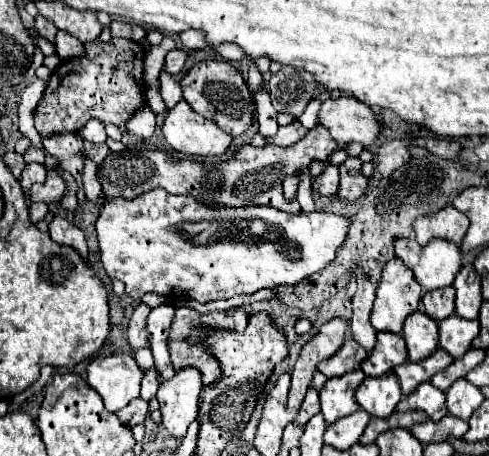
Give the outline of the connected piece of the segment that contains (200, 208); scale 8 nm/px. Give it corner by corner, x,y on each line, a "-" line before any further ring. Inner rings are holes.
154,189
148,191
136,199
106,199
104,207
100,209
98,221
96,221
96,233
98,233
98,243
100,243
100,255
102,255
102,265
106,269
106,273
110,275
110,279
120,279
126,285
126,293
134,299
140,301
140,297
144,293
158,293
164,297
190,297
196,299
198,303
208,303
214,299
230,299
234,295
242,295
242,293
254,293
258,289
266,289
266,287
276,287
276,285
296,285
302,279
310,277
312,273
324,269
336,255
336,249
344,243
346,233
348,233
350,221
348,217
340,217
334,213
320,213
320,211
312,211
312,213
298,213
298,215
286,215
284,211
278,211
274,207
206,207
202,203
198,203
194,197
190,195
170,195
164,189
-
288,243
298,243
300,245
300,261
292,263
290,261
290,251
288,251

